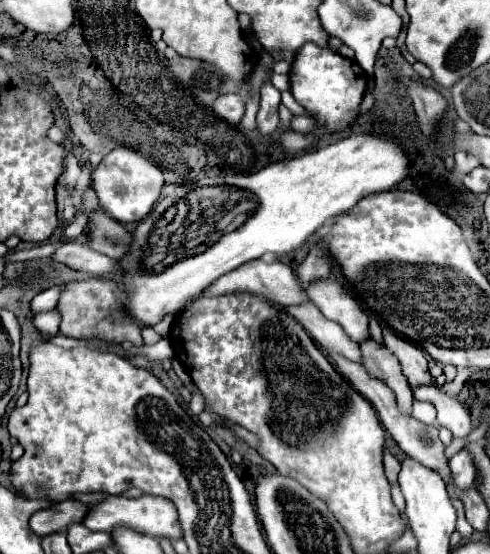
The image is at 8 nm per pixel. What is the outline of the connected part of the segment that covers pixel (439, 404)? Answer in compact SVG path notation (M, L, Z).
M427 385L413 391L415 399L431 401L437 407L437 423L447 427L455 439L467 439L471 433L471 419L463 403L457 401L457 397L449 397L441 393L439 385Z

